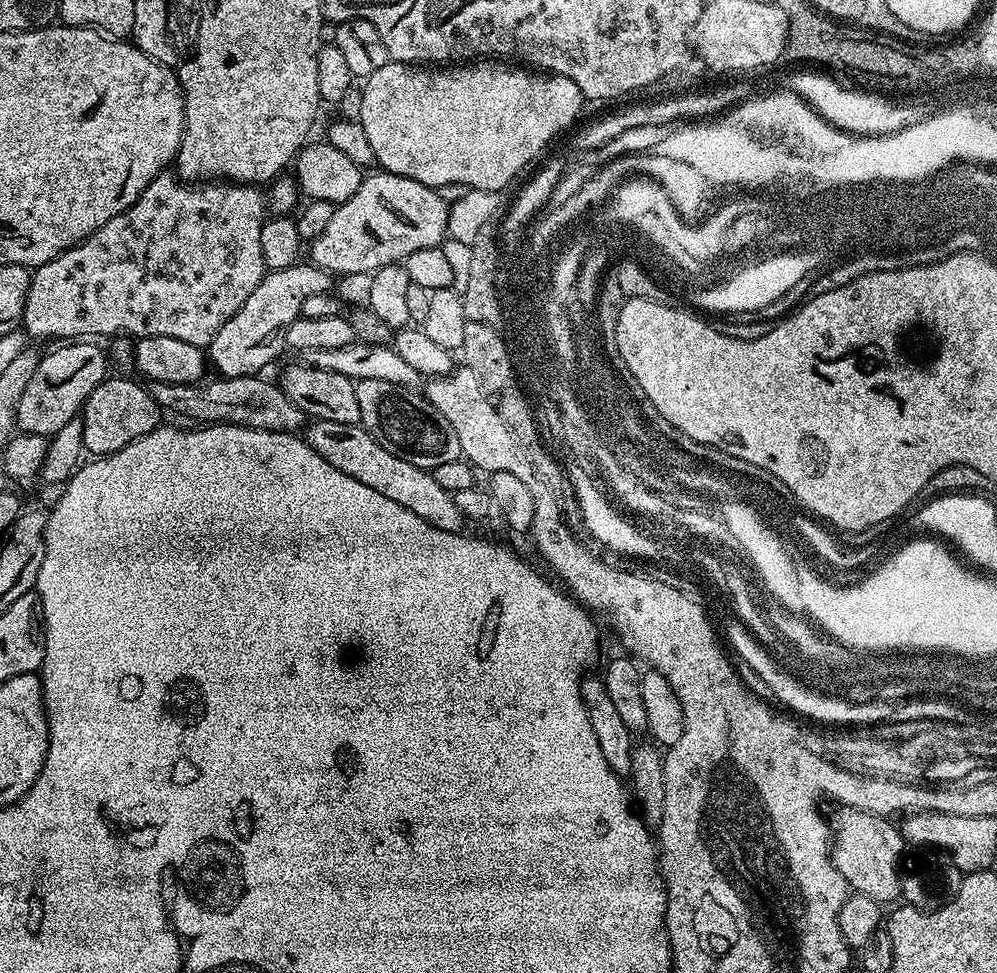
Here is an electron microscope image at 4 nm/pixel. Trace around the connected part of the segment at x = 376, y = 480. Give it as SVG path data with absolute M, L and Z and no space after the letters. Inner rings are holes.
M312 420L306 428L306 439L315 452L334 466L334 470L342 470L342 474L350 474L350 478L362 482L362 486L370 486L370 490L378 490L378 494L398 502L398 506L406 506L406 510L418 514L418 518L438 526L438 530L458 532L465 527L466 519L462 510L458 510L455 495L442 490L442 486L434 482L429 469L405 462L398 458L398 454L390 454L390 450L386 450L386 446L378 443L360 424Z

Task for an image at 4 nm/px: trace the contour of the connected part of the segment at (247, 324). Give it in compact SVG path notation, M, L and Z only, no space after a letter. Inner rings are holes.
M297 262L288 268L273 268L265 271L262 282L258 282L258 286L254 289L254 294L250 294L250 298L242 302L242 310L238 310L238 314L234 314L234 318L230 318L230 322L226 322L226 326L222 326L222 330L218 330L218 334L214 334L214 338L208 343L206 356L211 367L213 364L220 376L230 378L263 373L265 371L263 368L267 364L274 363L279 358L280 351L285 351L286 330L301 316L302 304L306 298L331 293L334 288L332 283L334 283L332 273L316 267L311 262Z

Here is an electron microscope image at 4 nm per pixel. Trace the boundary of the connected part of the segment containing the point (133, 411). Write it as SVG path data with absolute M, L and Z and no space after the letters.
M120 376L114 377L113 380L112 377L105 378L86 398L79 415L85 453L96 458L109 456L161 427L162 410L148 393L147 387L143 383L140 384L135 384L132 380L123 380Z

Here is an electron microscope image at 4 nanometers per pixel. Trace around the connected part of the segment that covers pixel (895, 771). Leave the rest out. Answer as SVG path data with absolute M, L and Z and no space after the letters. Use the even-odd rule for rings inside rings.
M966 724L955 725L952 733L948 733L949 729L944 726L933 728L936 728L933 732L920 732L916 740L902 745L901 753L898 749L891 748L887 739L843 734L833 738L832 745L826 749L826 755L832 763L839 764L848 772L871 774L877 778L920 782L925 776L928 779L925 781L932 786L952 786L957 782L967 781L967 776L975 770L976 763L980 760L979 754L976 753L976 740L972 737L973 729Z

